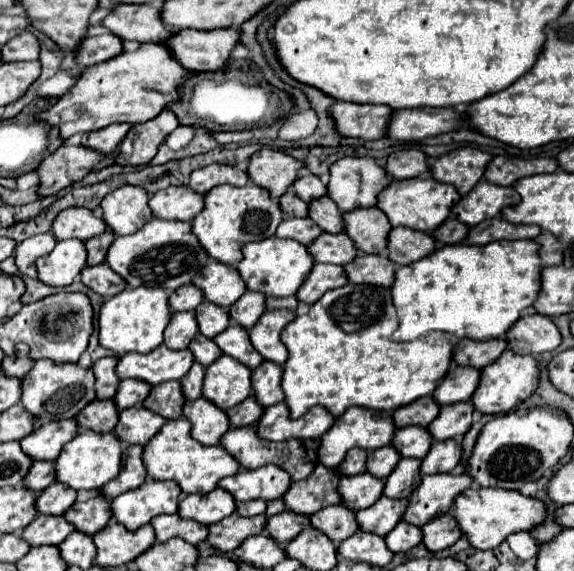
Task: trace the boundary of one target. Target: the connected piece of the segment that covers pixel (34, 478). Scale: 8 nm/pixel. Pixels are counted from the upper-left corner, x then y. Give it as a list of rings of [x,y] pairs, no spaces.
[[[35,461],[29,475],[25,477],[25,487],[31,491],[43,491],[55,481],[55,463],[53,461]]]

